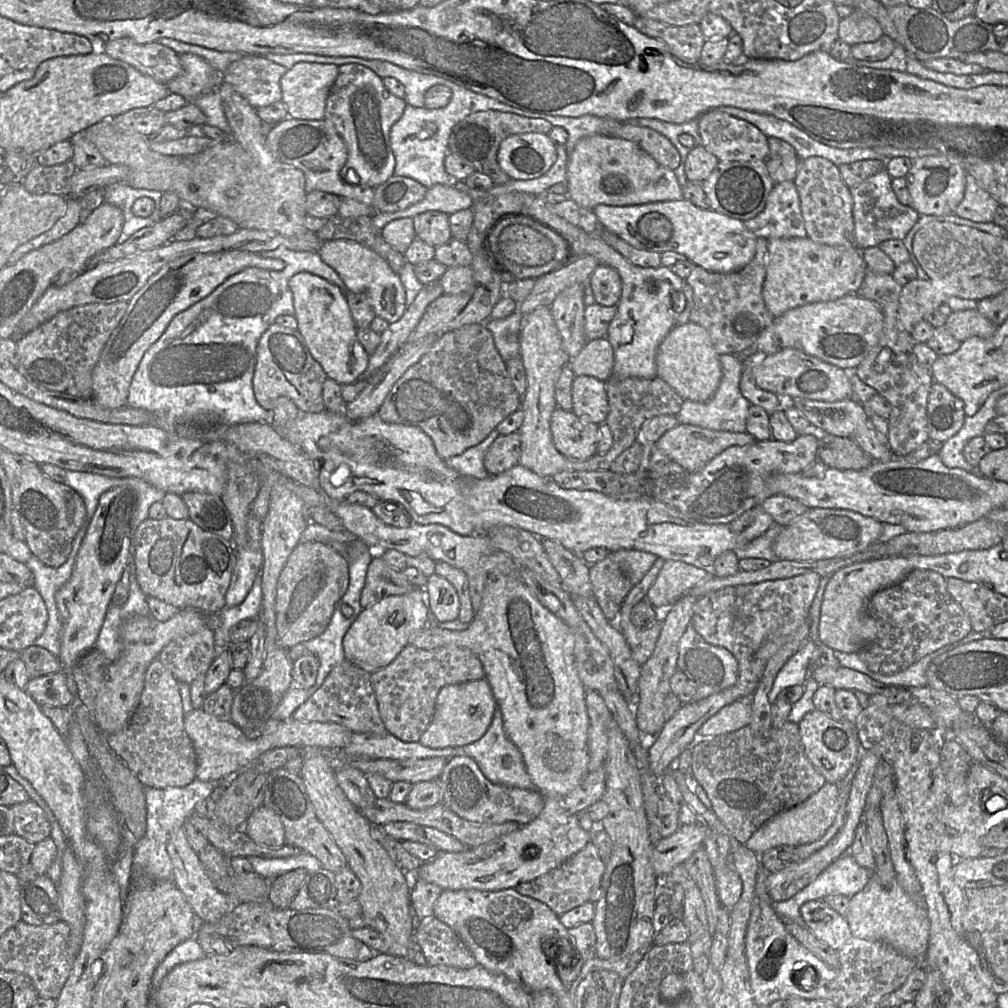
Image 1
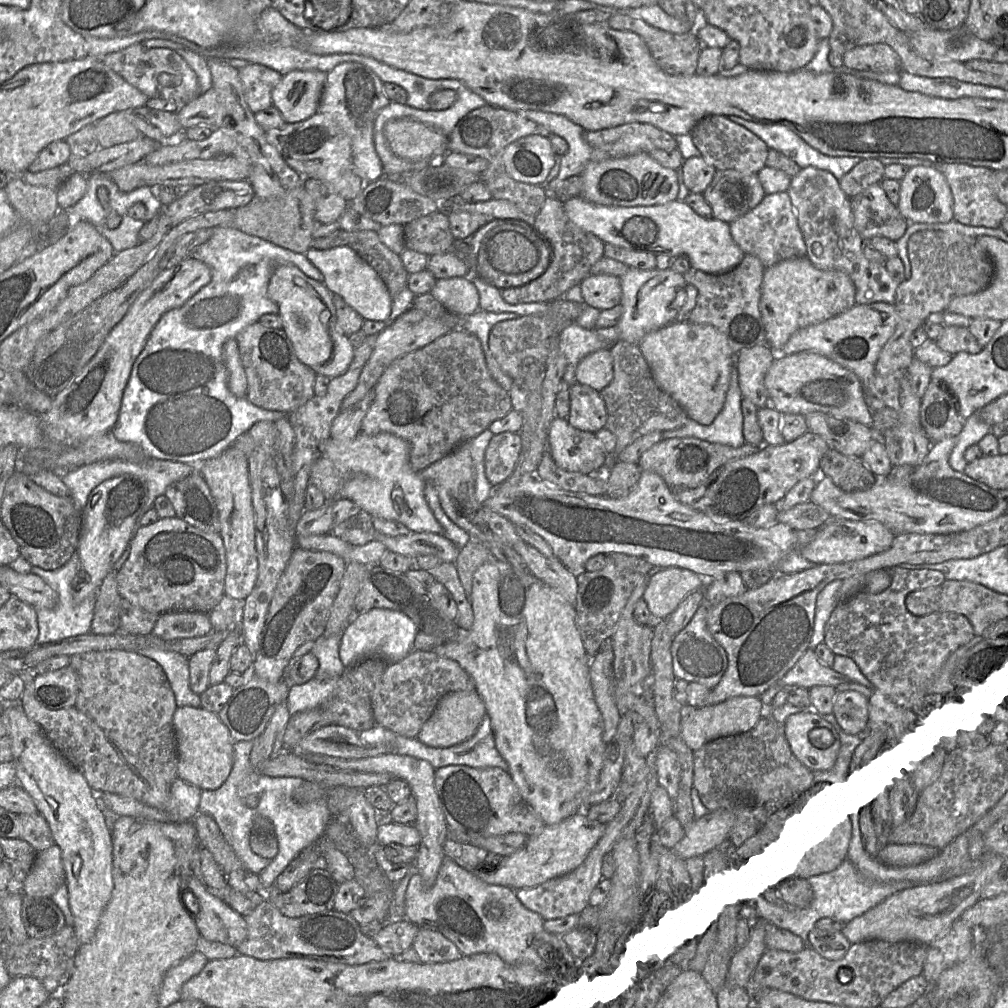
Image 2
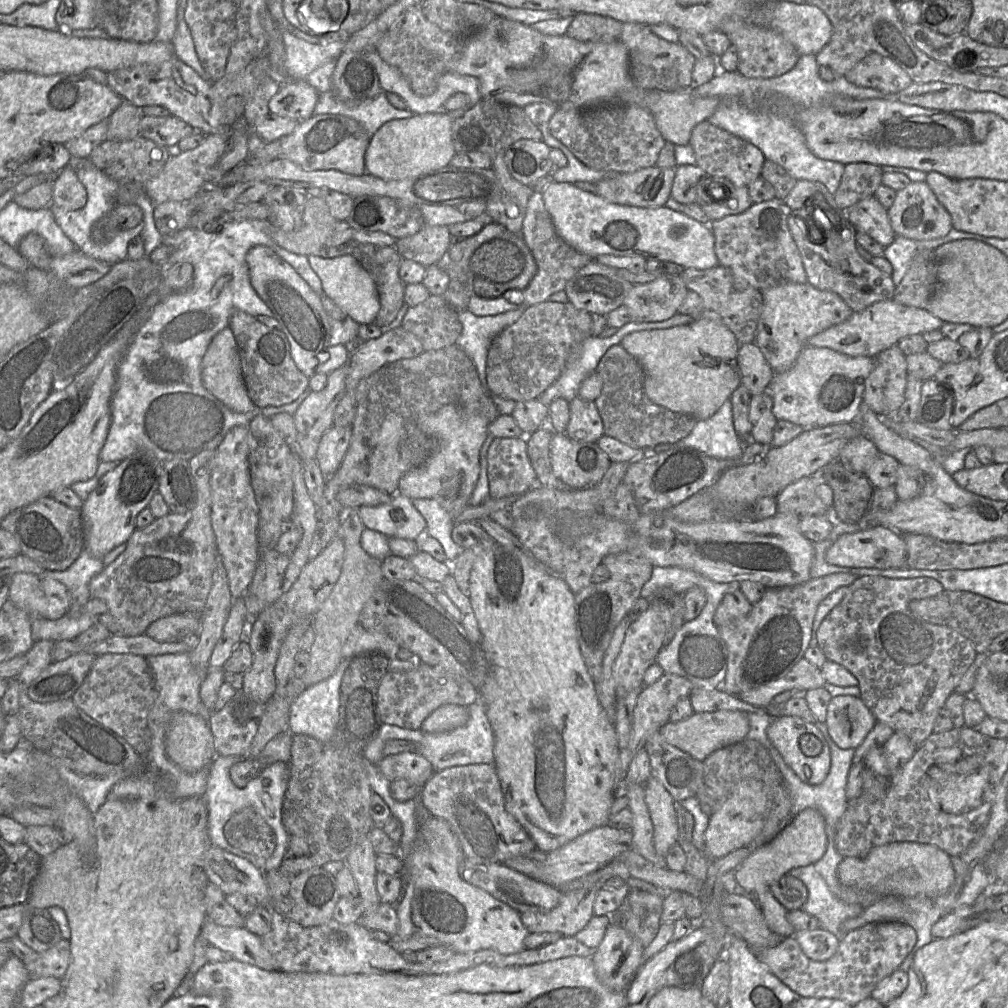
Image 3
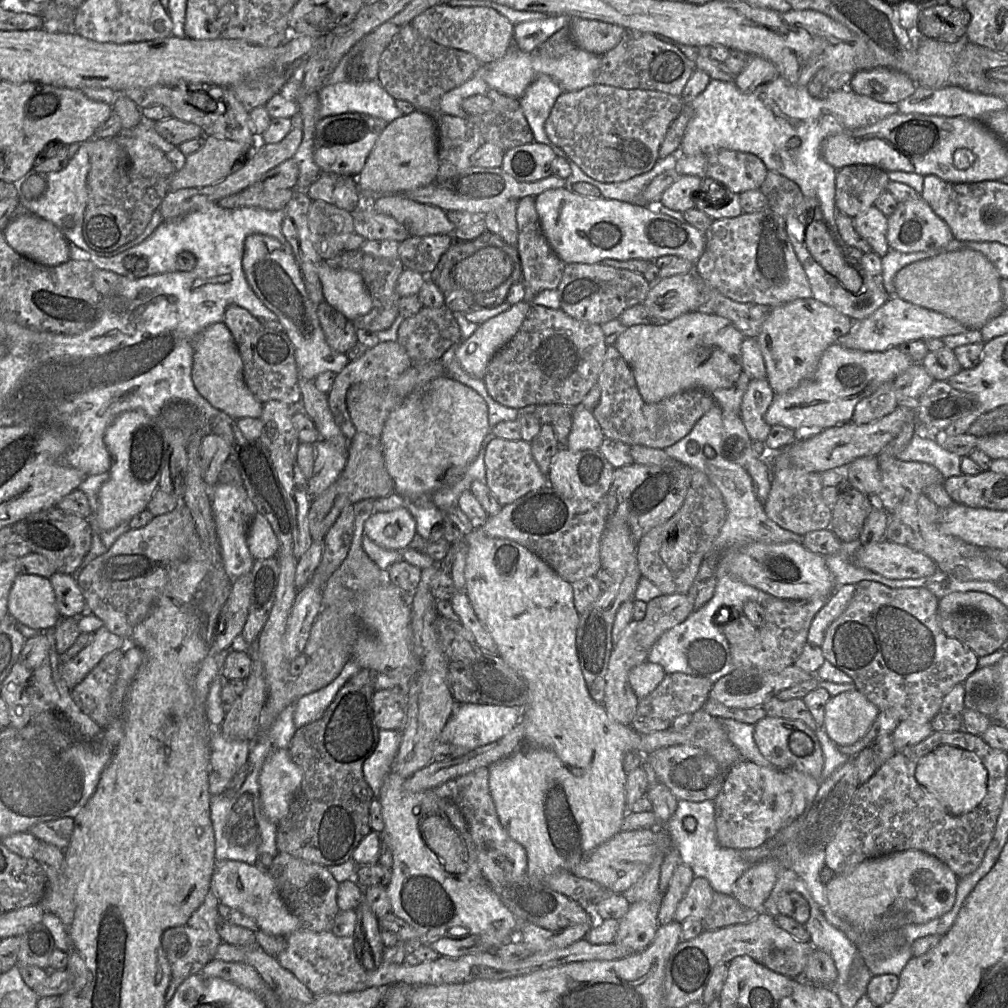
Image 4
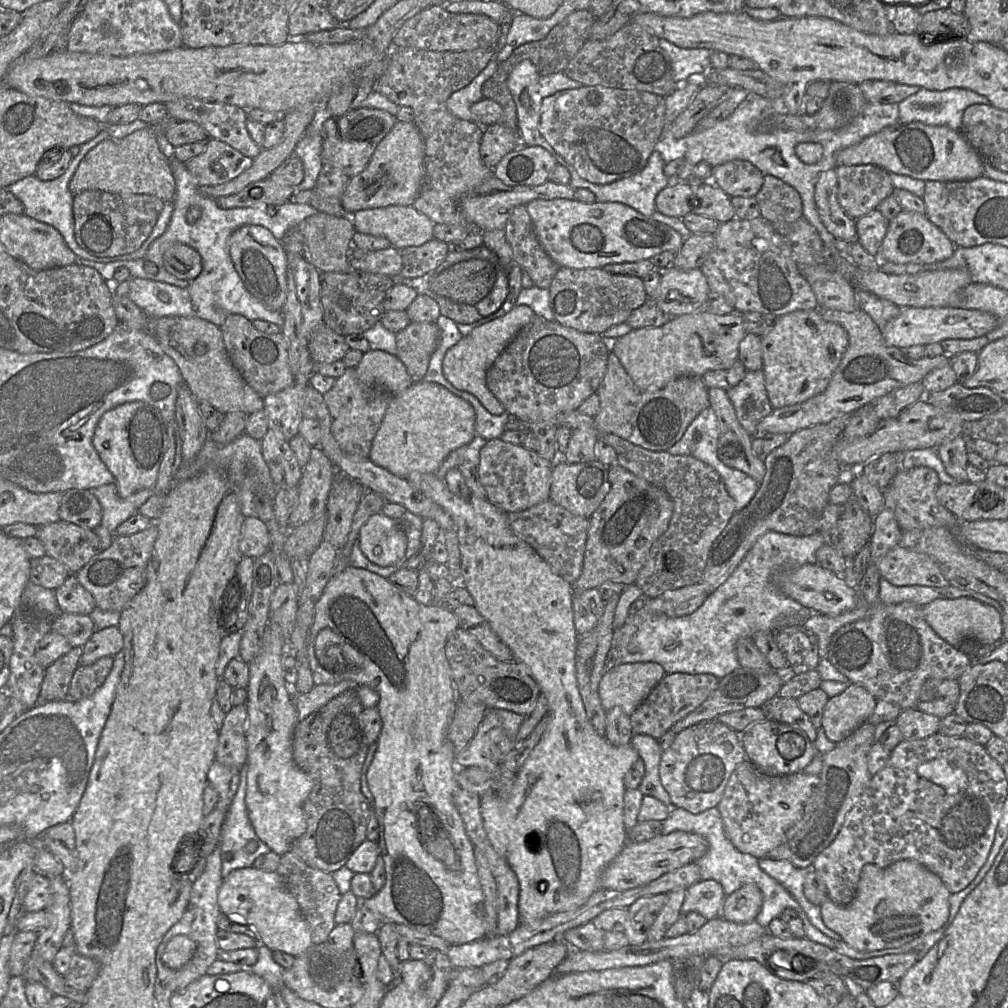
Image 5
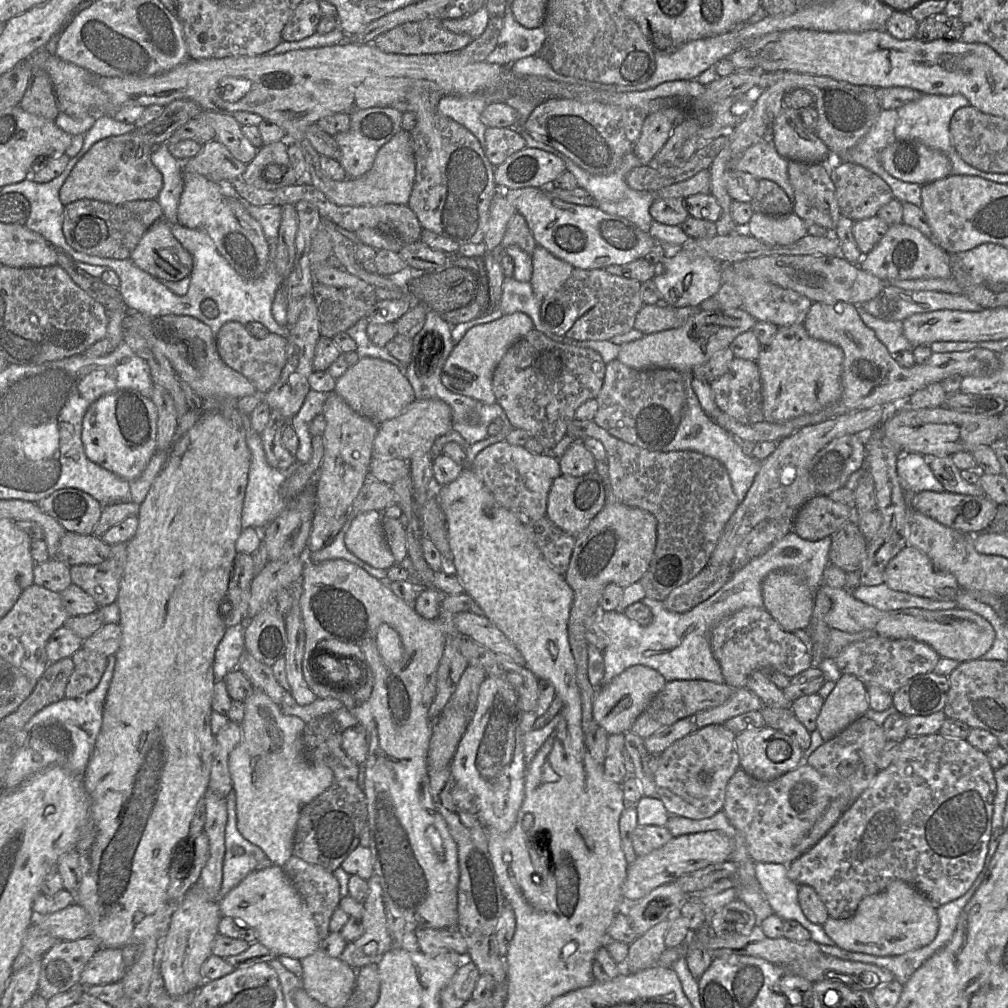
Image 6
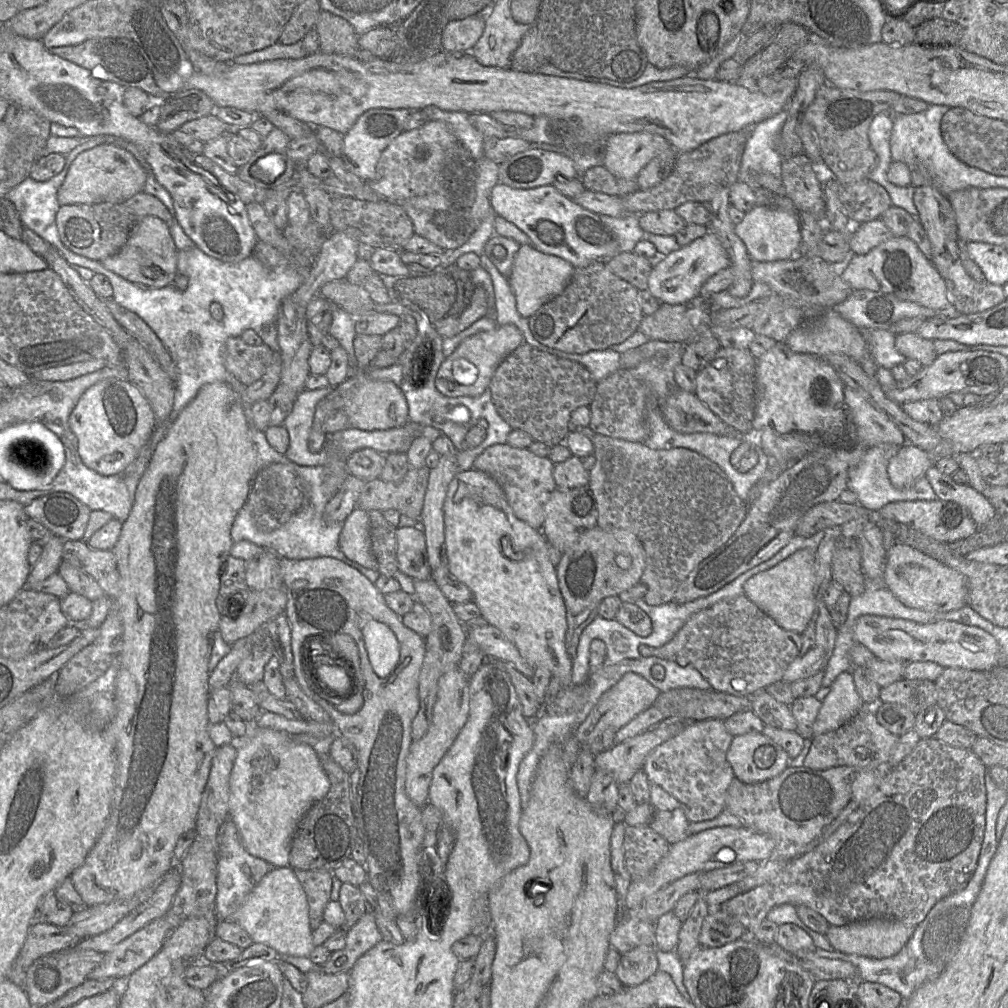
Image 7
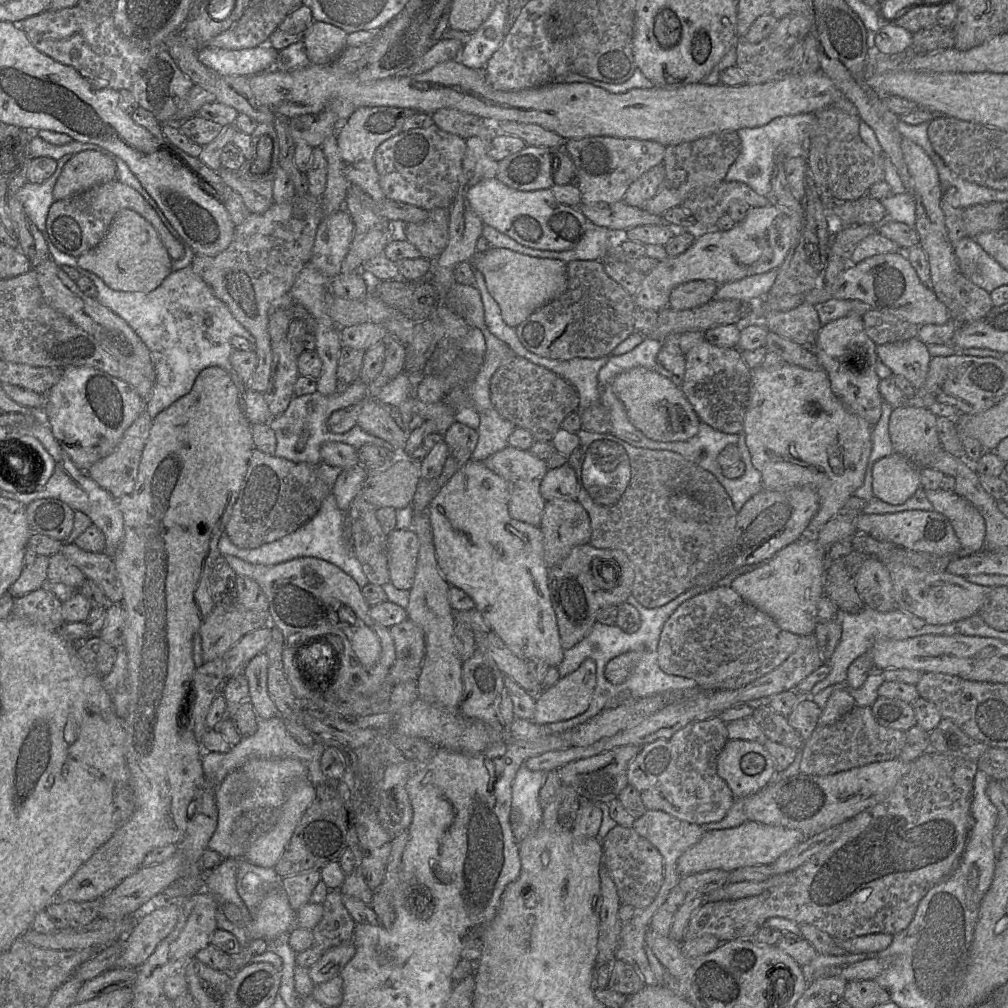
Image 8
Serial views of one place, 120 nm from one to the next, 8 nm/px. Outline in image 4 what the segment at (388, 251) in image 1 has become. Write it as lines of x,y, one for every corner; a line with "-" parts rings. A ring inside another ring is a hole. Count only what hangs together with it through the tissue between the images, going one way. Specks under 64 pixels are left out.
360,249
344,250
333,258
324,260
327,266
335,269
351,270
359,273
372,299
372,308
369,313
360,316
352,321
355,329
364,329
378,332
388,329
398,316
399,298
396,291
396,283
401,275
404,266
397,258
382,258
363,253

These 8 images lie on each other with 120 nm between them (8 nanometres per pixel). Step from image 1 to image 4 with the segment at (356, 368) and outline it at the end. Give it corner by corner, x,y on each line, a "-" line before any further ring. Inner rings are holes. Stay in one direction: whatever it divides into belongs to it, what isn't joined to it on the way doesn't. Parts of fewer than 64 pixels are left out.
264,234
247,236
242,268
253,292
277,316
283,331
293,344
294,359
300,376
314,380
318,374
326,371
338,374
349,363
346,353
334,352
327,344
317,316
317,305
309,298
305,281
288,243
283,245
276,238

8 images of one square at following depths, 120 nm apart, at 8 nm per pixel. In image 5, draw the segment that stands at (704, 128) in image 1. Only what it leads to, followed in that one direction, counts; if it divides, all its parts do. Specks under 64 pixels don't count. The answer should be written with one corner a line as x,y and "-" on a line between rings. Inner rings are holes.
732,160
712,170
712,182
730,197
754,197
763,181
762,172
745,160

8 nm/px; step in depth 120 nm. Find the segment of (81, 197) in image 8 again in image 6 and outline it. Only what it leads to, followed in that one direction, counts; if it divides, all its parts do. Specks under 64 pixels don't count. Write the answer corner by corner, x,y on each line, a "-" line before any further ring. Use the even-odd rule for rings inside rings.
81,199
64,207
63,233
67,243
76,251
103,258
127,259
145,232
161,218
163,209
157,199
120,204

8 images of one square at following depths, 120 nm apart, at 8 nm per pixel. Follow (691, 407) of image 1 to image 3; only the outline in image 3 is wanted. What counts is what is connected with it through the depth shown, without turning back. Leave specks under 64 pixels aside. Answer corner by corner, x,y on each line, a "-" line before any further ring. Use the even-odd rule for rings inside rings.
728,399
711,417
698,421
688,436
675,443
658,444
647,453
689,447
714,458
738,460
744,446
743,439
734,429
732,406

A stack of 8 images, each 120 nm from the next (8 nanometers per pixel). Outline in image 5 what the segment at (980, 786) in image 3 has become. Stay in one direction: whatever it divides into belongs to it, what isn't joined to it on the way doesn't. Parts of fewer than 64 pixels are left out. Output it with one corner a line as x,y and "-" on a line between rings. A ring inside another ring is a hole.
943,758
923,762
917,772
921,777
944,788
949,794
956,794
967,786
965,772

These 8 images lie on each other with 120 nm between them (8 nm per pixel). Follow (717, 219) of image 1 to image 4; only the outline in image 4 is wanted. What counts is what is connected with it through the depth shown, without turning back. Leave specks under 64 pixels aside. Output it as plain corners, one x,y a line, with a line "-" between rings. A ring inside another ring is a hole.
562,187
537,195
535,208
544,236
565,264
595,264
604,259
654,261
665,255
696,263
705,249
705,233
686,221
620,200
590,198

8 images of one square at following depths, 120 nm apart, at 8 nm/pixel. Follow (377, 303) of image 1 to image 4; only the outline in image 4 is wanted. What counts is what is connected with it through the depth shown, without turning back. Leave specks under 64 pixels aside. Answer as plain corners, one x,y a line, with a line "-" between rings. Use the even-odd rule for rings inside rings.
320,261
318,275
324,300
347,319
353,321
370,312
372,299
359,273
331,268

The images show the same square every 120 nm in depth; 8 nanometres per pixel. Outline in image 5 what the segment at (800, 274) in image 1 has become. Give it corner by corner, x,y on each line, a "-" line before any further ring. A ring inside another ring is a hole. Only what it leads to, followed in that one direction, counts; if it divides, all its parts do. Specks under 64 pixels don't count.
816,309
797,310
778,317
761,341
765,387
773,409
798,404
822,393
849,343
846,330
824,320

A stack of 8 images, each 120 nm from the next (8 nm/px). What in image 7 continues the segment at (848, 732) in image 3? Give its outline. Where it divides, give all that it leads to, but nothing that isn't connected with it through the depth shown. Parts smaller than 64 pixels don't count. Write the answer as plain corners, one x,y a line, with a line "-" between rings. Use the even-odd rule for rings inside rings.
845,671
837,676
813,726
814,736
833,731
850,720
862,707
852,672

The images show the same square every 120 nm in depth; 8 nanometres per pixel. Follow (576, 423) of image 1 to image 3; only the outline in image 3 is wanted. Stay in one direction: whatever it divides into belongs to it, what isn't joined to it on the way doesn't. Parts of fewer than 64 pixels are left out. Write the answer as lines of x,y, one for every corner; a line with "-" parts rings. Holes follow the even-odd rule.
554,432
550,442
550,459
554,474
570,489
585,489
598,484
611,461
597,442
580,442
569,438
566,433

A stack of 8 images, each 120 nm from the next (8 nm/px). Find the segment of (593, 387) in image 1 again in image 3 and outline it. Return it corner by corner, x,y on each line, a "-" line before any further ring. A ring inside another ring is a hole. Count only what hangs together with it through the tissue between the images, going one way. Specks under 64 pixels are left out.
576,396
570,401
570,420
566,435
580,442
597,442
604,435
604,425
595,401

